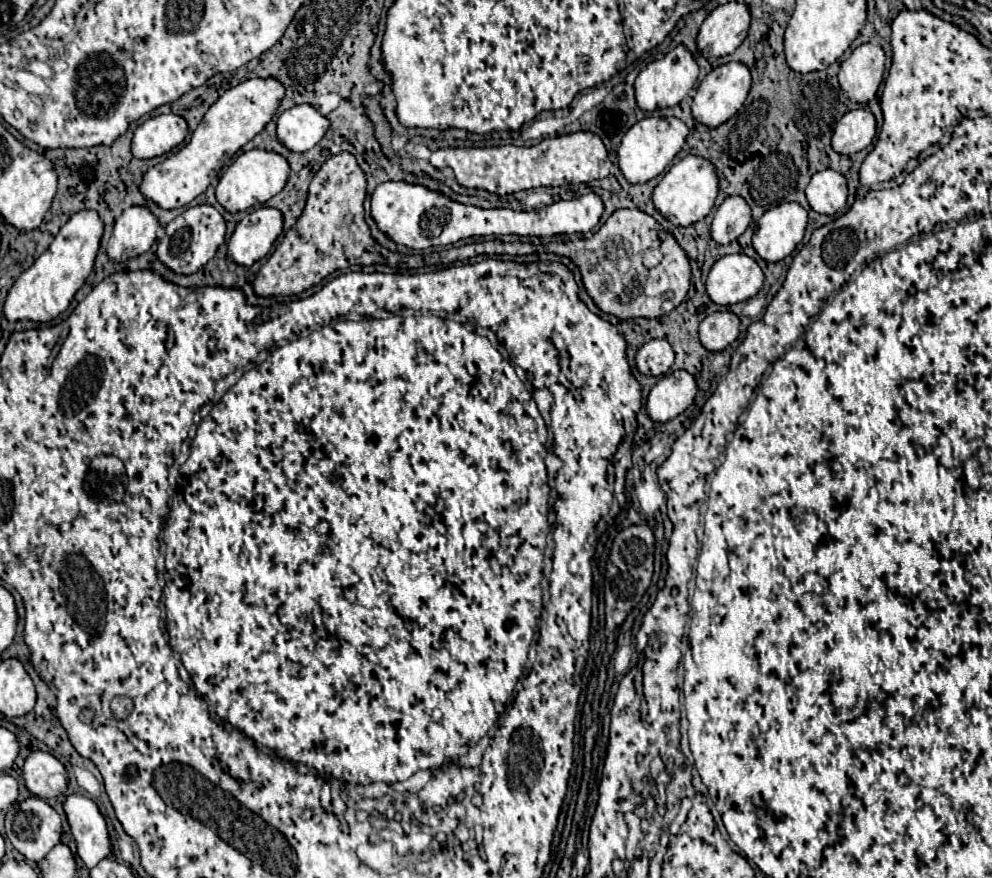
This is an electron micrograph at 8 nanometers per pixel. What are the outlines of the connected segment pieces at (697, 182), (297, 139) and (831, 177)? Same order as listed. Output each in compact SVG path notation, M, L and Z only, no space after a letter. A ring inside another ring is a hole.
M688 154L682 160L678 160L676 164L672 164L672 168L664 174L660 184L654 188L652 200L658 208L658 212L664 218L668 218L672 224L690 226L690 224L702 220L704 216L708 216L708 212L714 206L716 194L718 194L718 176L716 176L714 164L702 156Z
M312 104L292 106L278 118L278 138L294 152L306 152L316 146L328 128L330 120Z
M836 170L816 172L806 188L806 198L814 212L818 214L836 214L844 210L848 200L846 178Z

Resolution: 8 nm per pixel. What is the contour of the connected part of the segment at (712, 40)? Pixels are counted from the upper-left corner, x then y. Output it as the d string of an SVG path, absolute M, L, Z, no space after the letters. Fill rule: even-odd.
M726 2L714 8L700 26L698 50L706 58L732 54L746 38L750 8L740 2Z

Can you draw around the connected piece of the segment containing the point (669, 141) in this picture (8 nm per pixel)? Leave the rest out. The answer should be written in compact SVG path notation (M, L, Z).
M650 116L650 118L636 122L624 134L620 150L618 150L618 166L622 174L626 176L630 184L640 184L640 182L648 182L656 178L668 168L674 156L682 150L682 146L686 144L686 136L688 136L688 126L680 118L674 118L674 116L672 118Z

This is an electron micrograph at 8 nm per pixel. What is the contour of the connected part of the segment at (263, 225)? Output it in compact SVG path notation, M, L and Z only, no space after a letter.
M260 206L256 212L242 218L228 242L228 258L242 266L252 266L264 258L276 238L282 234L284 218L276 208Z

